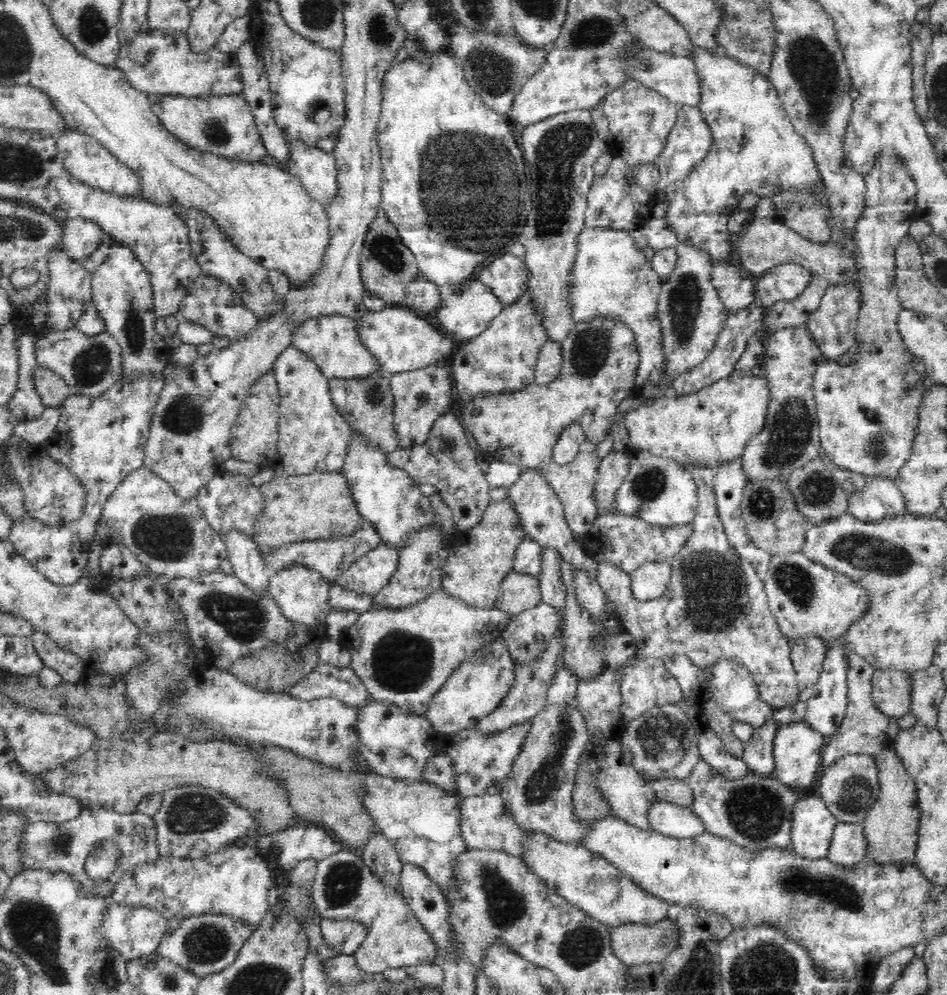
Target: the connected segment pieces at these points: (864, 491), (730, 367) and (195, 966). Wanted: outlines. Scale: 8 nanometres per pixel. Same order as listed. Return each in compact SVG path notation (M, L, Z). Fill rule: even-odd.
M866 477L866 486L849 494L848 512L861 522L878 523L905 512L905 500L891 478Z
M755 303L747 308L740 308L738 311L729 310L725 324L720 329L720 332L718 332L712 352L698 366L689 368L673 380L673 394L684 396L690 394L690 392L698 392L700 388L712 386L718 380L729 378L733 375L736 364L740 362L742 354L748 348L748 340L754 334L761 334L764 331L764 319L764 310L756 306Z
M201 914L180 921L178 928L166 932L157 953L180 963L182 967L194 971L200 978L220 972L230 966L238 956L244 942L248 941L256 927L244 923L244 919L234 919L228 914Z

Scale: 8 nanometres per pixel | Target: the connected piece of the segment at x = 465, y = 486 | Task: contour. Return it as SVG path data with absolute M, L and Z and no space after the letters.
M451 411L434 422L424 444L400 448L388 453L388 457L392 465L408 471L416 484L432 484L437 488L438 494L452 511L458 533L465 534L482 523L484 512L491 503L491 486L475 459L475 447L471 439Z

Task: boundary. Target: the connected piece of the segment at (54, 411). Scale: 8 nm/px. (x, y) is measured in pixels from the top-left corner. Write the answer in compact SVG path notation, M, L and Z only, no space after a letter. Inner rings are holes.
M62 406L46 407L46 410L34 420L18 421L13 428L13 434L30 444L40 445L50 438L59 423Z

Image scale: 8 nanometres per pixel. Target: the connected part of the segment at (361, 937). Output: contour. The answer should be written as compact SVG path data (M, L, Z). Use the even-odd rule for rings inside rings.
M326 919L318 924L324 941L338 954L352 955L366 940L370 927L356 919Z

